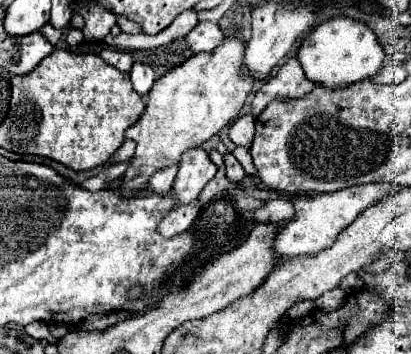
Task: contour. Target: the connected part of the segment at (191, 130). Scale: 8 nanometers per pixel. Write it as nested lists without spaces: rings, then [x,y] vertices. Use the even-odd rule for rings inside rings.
[[[226,35],[216,51],[192,55],[154,83],[146,95],[146,111],[126,131],[126,139],[136,141],[136,151],[128,171],[124,173],[124,193],[130,195],[136,189],[144,189],[148,177],[156,169],[178,165],[188,147],[202,145],[238,117],[256,83],[252,77],[240,73],[240,65],[244,65],[244,43],[246,39],[238,35]]]

